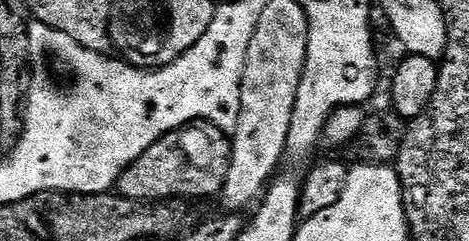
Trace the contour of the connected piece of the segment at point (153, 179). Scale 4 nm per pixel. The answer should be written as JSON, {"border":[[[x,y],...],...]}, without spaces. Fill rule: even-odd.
{"border":[[[207,122],[189,124],[175,132],[168,132],[158,142],[154,142],[150,150],[142,152],[121,174],[118,192],[131,200],[149,202],[177,198],[192,201],[204,200],[207,196],[219,197],[224,191],[231,161],[232,142],[229,133]]]}

